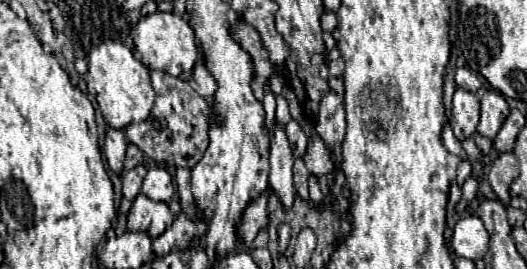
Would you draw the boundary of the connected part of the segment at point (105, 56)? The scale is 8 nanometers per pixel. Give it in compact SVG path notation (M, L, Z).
M104 41L88 55L88 73L86 73L88 93L92 93L98 101L98 107L108 125L116 129L124 129L130 123L140 123L150 115L154 103L154 89L150 85L150 71L142 65L140 59L134 57L132 49L128 49L120 41Z

